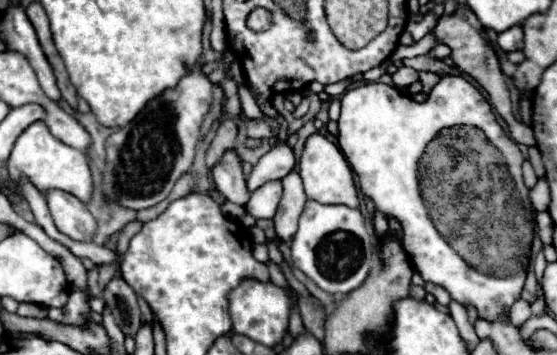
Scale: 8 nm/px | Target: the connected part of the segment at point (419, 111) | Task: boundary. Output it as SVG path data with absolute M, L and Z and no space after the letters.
M442 76L442 80L430 92L428 100L422 104L414 102L410 96L400 94L400 90L394 86L386 86L378 82L354 86L342 96L342 114L338 120L338 130L340 130L338 146L344 152L346 160L350 162L352 170L356 172L360 190L374 200L376 210L380 210L386 216L394 216L402 224L402 232L404 232L402 246L410 256L414 270L426 282L434 282L446 288L450 296L462 302L464 306L474 304L482 318L496 320L496 316L508 314L510 306L520 298L526 272L510 278L496 278L496 276L486 276L474 270L472 266L468 266L434 228L418 188L418 160L426 144L442 128L464 126L464 124L480 128L486 134L486 138L502 152L504 162L522 196L522 202L528 204L528 196L526 196L528 188L522 182L524 156L518 150L518 144L506 136L502 126L498 136L498 122L490 104L462 76Z

